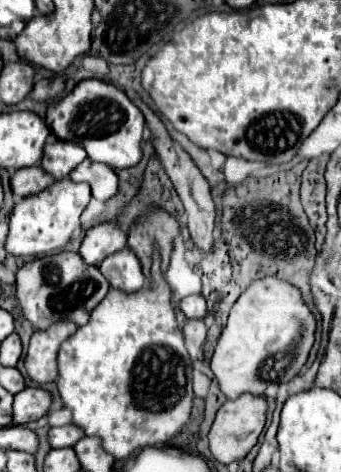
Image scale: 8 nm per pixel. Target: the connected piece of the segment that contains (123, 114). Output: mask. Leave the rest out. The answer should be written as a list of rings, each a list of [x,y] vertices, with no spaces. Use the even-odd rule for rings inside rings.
[[[81,80],[71,94],[67,94],[59,104],[47,110],[45,122],[57,138],[77,142],[85,148],[89,160],[107,164],[113,170],[133,168],[143,156],[141,132],[145,118],[123,90],[105,80]]]

